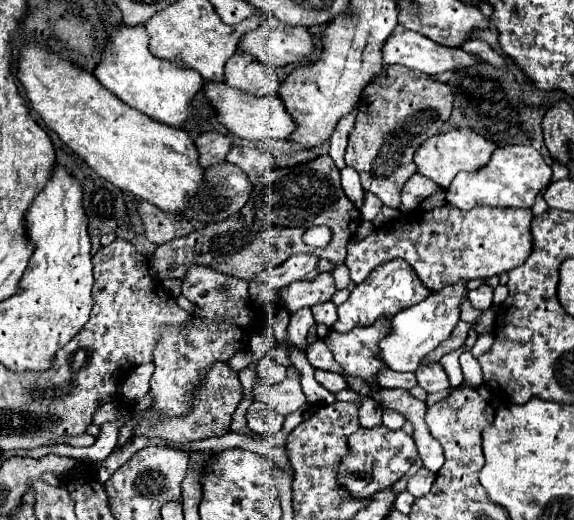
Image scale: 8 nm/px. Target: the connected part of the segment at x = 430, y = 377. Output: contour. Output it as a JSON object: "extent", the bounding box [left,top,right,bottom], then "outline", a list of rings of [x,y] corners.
{"extent":[416,362,450,392],"outline":[[[438,362],[428,364],[428,366],[420,366],[416,370],[416,378],[418,378],[418,386],[422,386],[426,392],[444,392],[444,390],[450,390],[448,376],[446,376],[444,368]]]}

